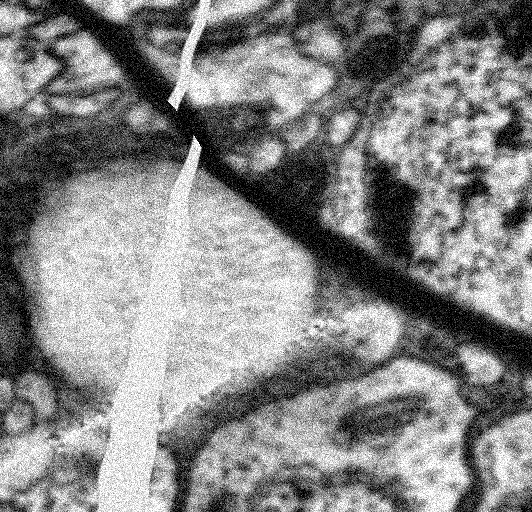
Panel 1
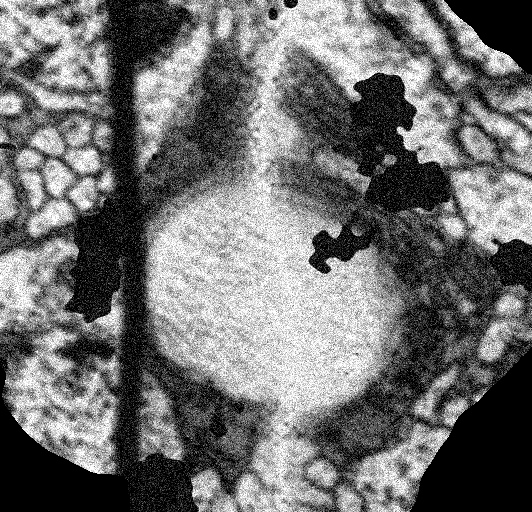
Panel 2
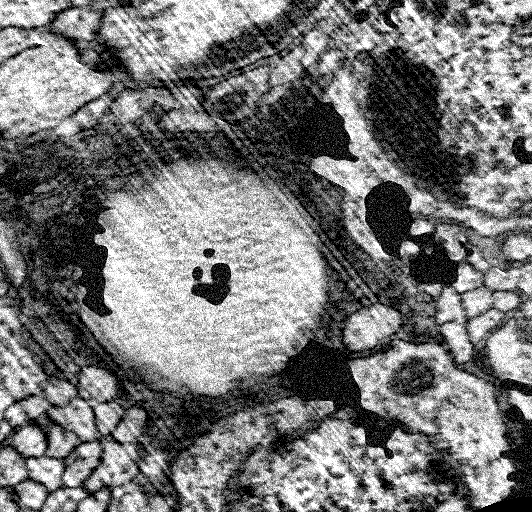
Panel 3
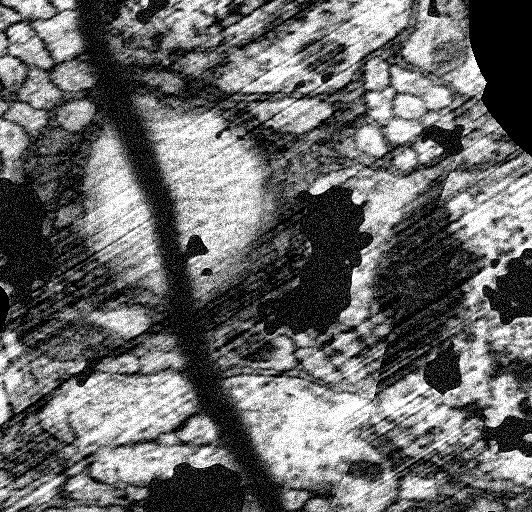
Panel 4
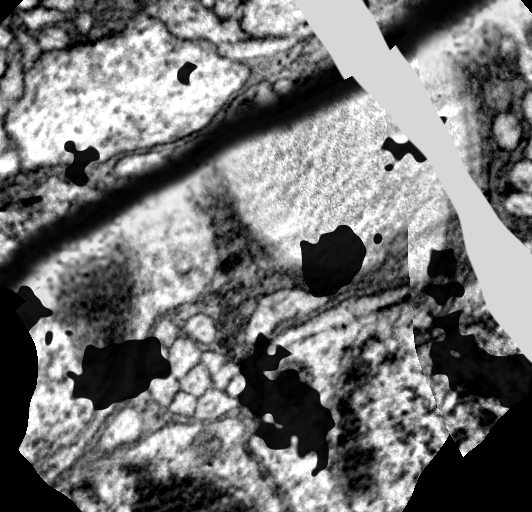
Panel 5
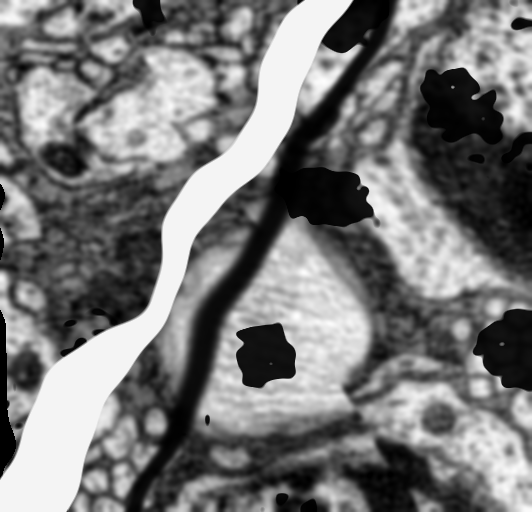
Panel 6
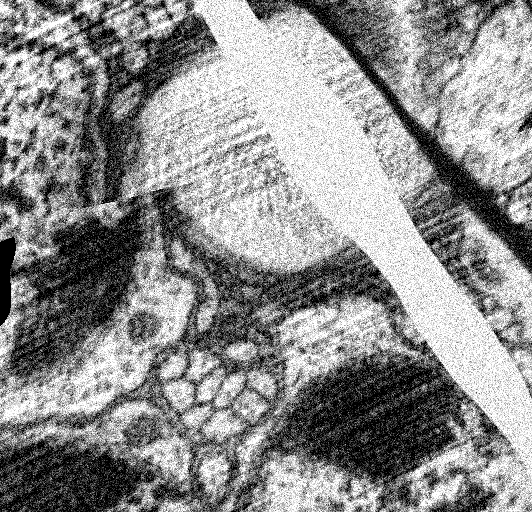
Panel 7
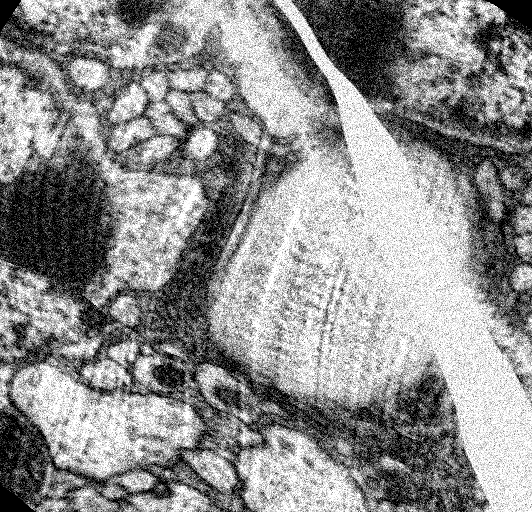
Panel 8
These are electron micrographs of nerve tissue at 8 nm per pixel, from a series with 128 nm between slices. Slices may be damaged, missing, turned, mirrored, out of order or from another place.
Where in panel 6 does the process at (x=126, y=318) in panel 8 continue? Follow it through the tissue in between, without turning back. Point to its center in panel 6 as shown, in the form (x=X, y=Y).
(x=373, y=135)

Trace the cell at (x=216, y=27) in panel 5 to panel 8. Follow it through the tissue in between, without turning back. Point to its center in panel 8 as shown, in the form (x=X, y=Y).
(x=179, y=505)

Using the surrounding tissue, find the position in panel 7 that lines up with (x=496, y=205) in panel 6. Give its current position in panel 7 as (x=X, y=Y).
(x=362, y=395)

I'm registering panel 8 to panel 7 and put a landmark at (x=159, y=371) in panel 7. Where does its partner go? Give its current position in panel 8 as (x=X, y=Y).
(x=225, y=68)

